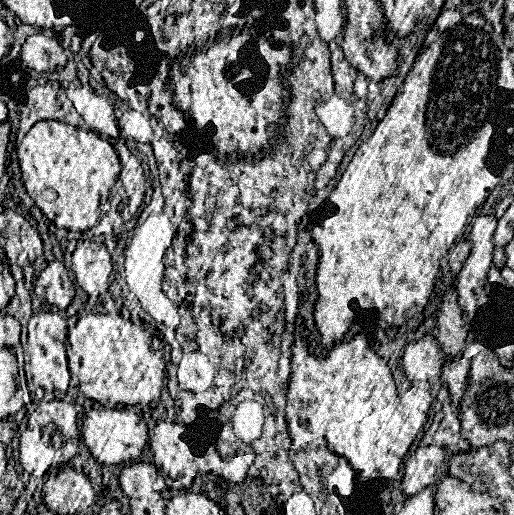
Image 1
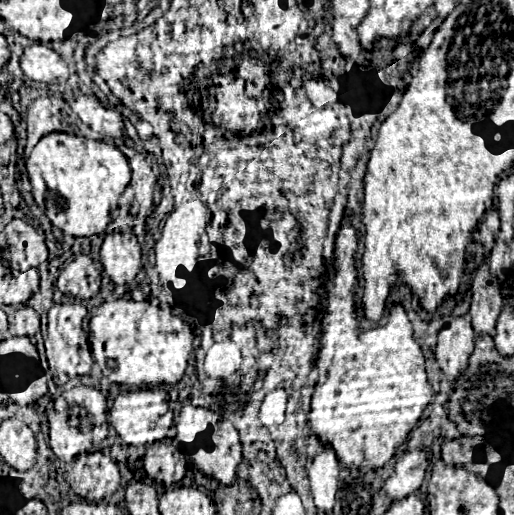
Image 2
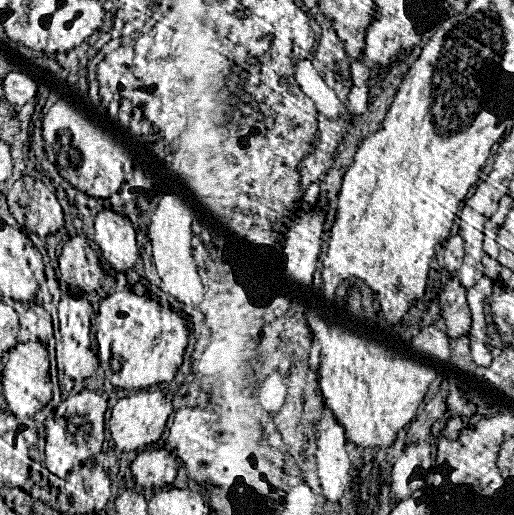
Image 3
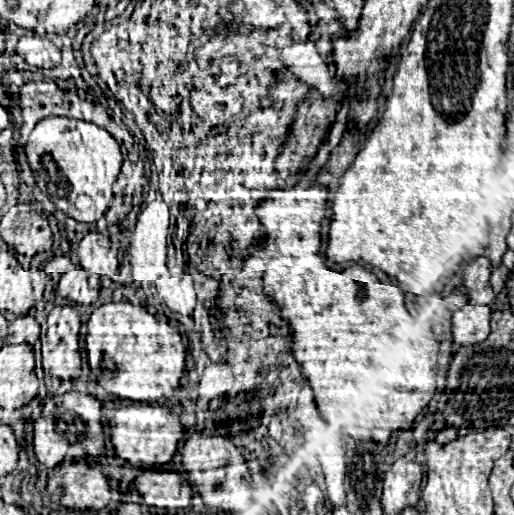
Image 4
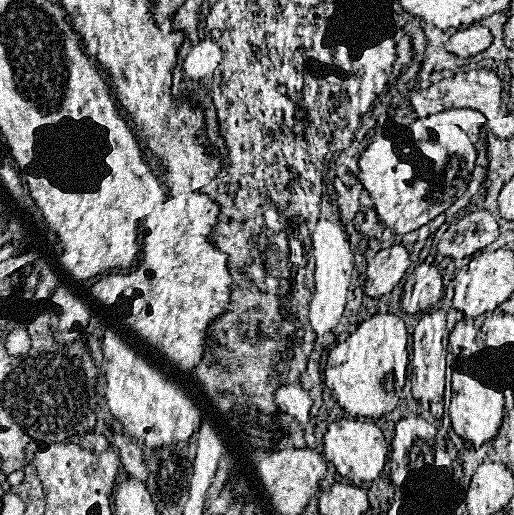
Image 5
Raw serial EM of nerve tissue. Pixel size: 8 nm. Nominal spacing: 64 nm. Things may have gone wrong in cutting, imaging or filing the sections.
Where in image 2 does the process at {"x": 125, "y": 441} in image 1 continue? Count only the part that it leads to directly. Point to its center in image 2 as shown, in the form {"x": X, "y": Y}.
{"x": 143, "y": 418}

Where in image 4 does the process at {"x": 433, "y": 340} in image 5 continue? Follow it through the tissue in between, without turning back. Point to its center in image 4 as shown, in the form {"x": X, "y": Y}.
{"x": 61, "y": 348}

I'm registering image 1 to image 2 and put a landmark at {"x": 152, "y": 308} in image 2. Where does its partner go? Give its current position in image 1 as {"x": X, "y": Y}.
{"x": 124, "y": 320}

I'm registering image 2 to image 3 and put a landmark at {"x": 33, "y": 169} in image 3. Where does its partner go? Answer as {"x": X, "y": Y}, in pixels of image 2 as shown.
{"x": 23, "y": 213}

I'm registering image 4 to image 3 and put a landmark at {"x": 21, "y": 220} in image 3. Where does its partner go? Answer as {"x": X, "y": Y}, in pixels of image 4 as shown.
{"x": 11, "y": 244}

